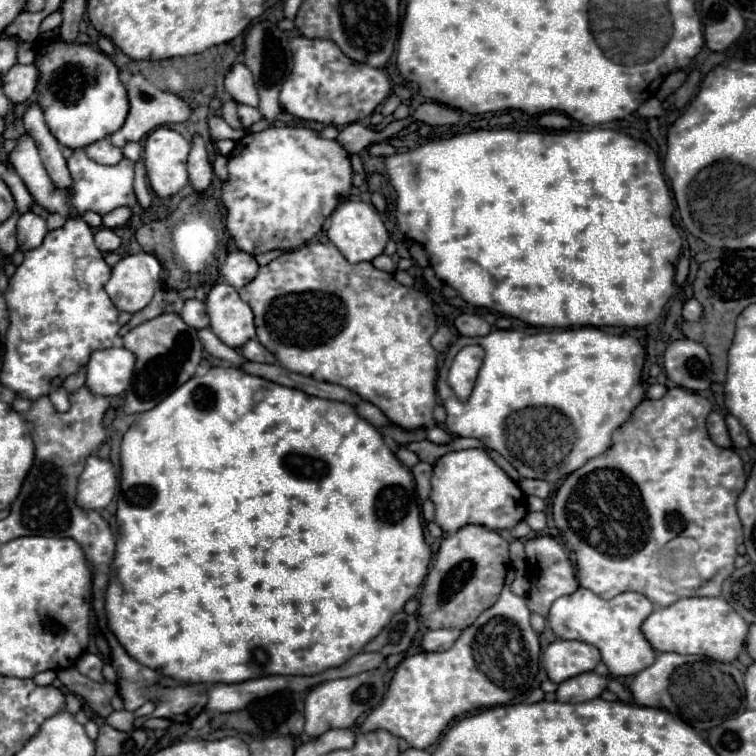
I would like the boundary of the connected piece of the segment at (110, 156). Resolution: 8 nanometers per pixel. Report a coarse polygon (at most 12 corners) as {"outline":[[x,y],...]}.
{"outline":[[108,137],[88,145],[84,151],[92,161],[118,165],[122,151]]}

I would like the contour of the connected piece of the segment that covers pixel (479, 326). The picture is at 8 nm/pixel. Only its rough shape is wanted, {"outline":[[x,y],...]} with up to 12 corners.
{"outline":[[462,313],[454,325],[460,335],[478,337],[492,331],[480,315]]}

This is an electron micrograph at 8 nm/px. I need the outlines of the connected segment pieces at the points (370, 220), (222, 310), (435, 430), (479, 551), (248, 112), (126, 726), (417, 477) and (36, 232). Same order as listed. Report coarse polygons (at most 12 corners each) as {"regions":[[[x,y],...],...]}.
{"regions":[[[342,201],[328,239],[350,263],[382,255],[388,231],[364,201]],[[218,283],[206,297],[212,333],[228,347],[256,337],[238,291]],[[442,427],[426,429],[432,443],[450,443],[452,435]],[[480,525],[448,535],[420,593],[428,629],[490,609],[508,543]],[[238,105],[238,117],[244,127],[262,119],[260,111]],[[112,711],[106,723],[118,731],[132,731],[134,713]],[[416,463],[412,469],[420,499],[430,495],[430,463]],[[38,215],[18,219],[18,247],[30,251],[42,245],[48,227]]]}

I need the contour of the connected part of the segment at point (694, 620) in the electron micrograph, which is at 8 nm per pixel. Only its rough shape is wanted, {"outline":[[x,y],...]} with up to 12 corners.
{"outline":[[722,597],[654,609],[642,633],[658,653],[730,663],[748,623]]}

